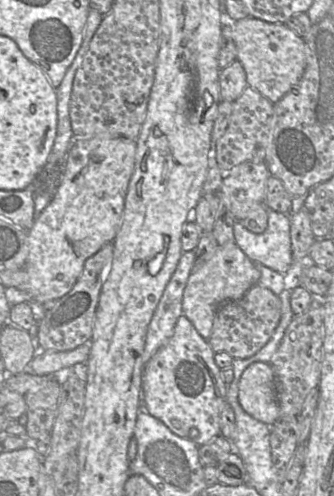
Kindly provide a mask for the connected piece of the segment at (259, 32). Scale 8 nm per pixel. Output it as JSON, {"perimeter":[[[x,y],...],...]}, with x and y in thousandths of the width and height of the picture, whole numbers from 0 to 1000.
{"perimeter":[[[746,32],[692,48],[710,121],[734,141],[743,173],[823,210],[907,153],[910,137],[925,125],[925,103],[910,79],[853,48],[802,46]]]}

